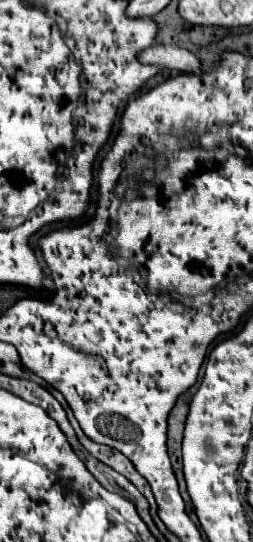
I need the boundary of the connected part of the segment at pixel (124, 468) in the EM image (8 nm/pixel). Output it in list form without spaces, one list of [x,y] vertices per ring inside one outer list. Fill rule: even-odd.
[[[75,425],[75,431],[77,431],[77,437],[79,437],[79,443],[81,443],[97,461],[101,461],[101,463],[105,463],[107,467],[115,469],[117,473],[125,475],[125,477],[147,497],[147,501],[151,503],[151,517],[153,517],[153,521],[159,521],[159,517],[157,517],[157,505],[155,505],[155,499],[153,499],[153,495],[151,495],[151,487],[149,487],[149,483],[133,469],[133,463],[131,463],[125,455],[117,453],[117,449],[111,449],[111,447],[107,447],[107,445],[97,445],[95,441],[89,441],[89,437],[85,437],[85,433],[83,433],[77,425]]]

